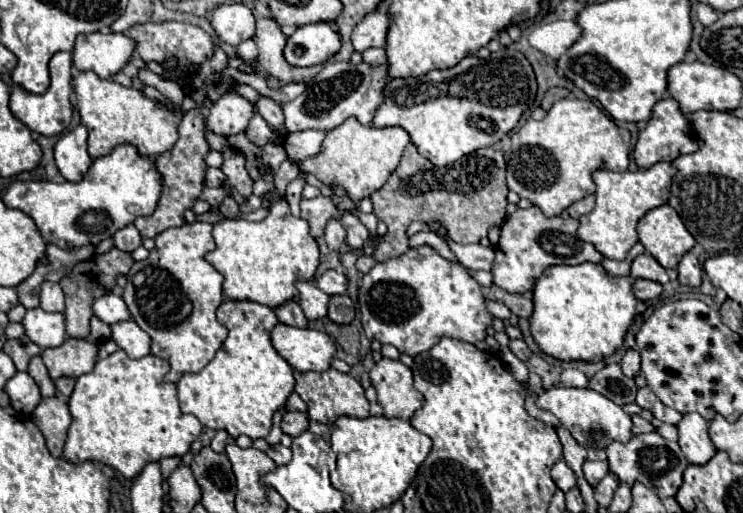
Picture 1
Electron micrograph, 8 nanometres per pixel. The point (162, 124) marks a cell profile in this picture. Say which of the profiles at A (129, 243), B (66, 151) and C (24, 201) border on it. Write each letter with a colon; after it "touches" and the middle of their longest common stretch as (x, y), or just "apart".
A: apart
B: touches (87, 140)
C: touches (122, 144)

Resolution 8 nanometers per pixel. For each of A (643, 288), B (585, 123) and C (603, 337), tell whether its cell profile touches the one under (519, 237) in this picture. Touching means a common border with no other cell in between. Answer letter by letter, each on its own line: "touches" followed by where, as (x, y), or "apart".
A: apart
B: touches (543, 213)
C: touches (562, 264)

